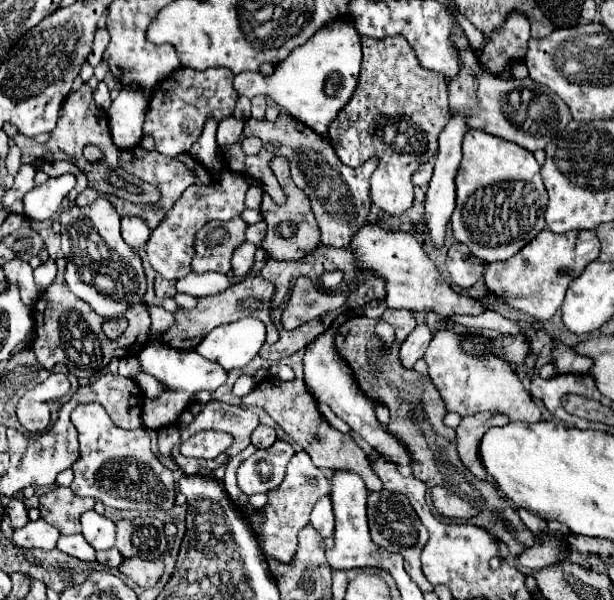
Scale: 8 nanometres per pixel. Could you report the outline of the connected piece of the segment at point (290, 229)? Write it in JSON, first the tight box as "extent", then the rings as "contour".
{"extent":[260,157,320,259],"contour":[[[274,157],[270,161],[270,169],[274,171],[284,195],[286,195],[286,203],[284,205],[276,205],[270,195],[264,195],[262,199],[262,217],[268,223],[268,231],[266,231],[266,239],[260,245],[266,253],[272,255],[272,259],[302,259],[306,253],[310,253],[310,237],[312,237],[312,249],[316,249],[320,245],[320,231],[318,231],[318,223],[314,219],[312,207],[310,207],[310,199],[308,195],[304,195],[304,191],[296,189],[292,177],[290,177],[290,163],[286,157]]]}

